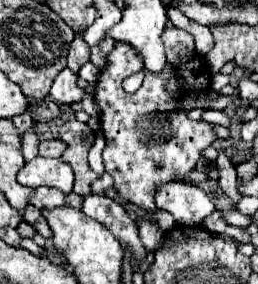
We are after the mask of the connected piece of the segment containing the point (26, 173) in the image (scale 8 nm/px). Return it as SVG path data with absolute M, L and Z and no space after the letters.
M37 155L27 161L25 167L17 173L17 181L27 187L55 187L63 193L71 193L73 189L73 169L61 159L49 159Z

